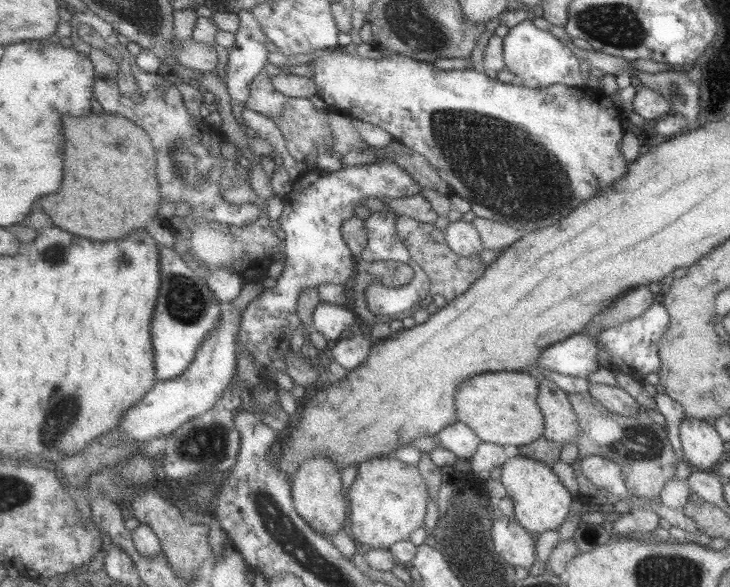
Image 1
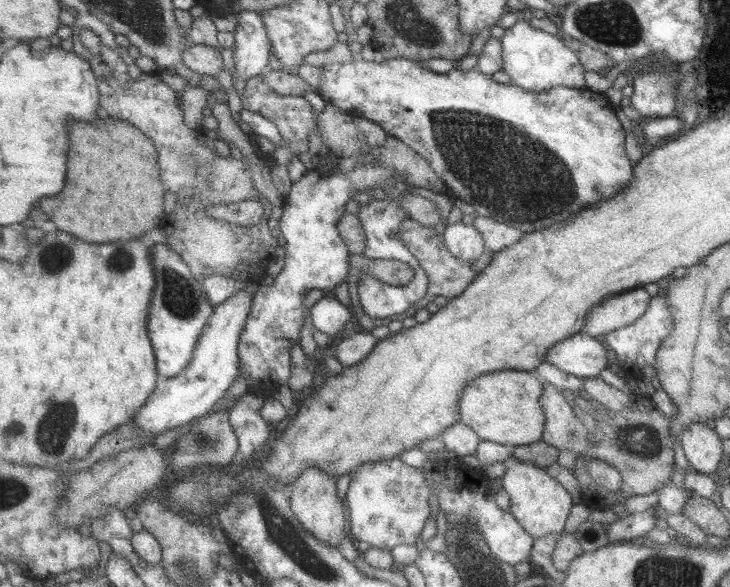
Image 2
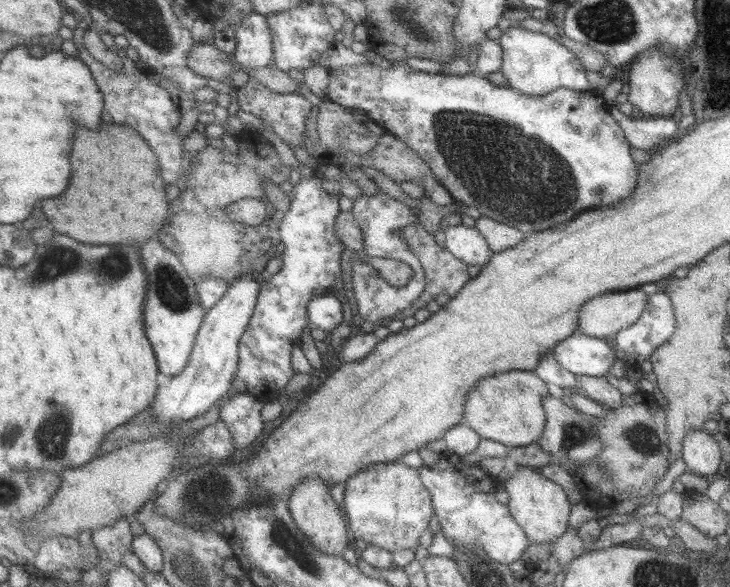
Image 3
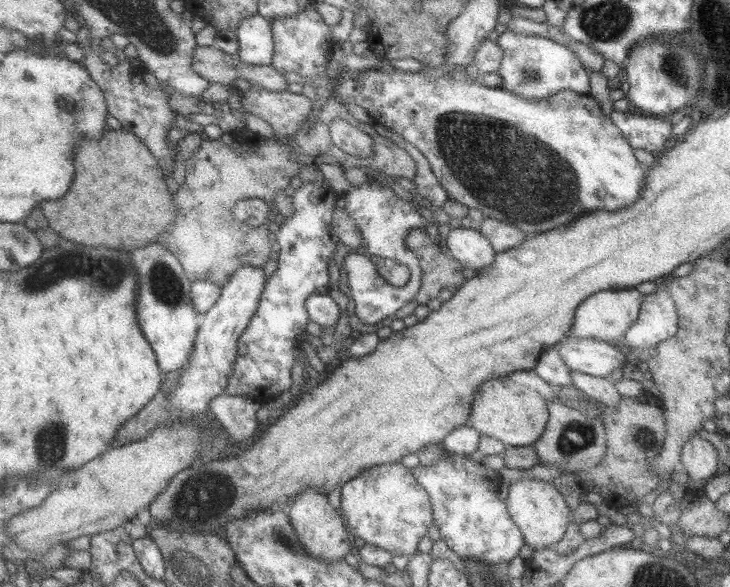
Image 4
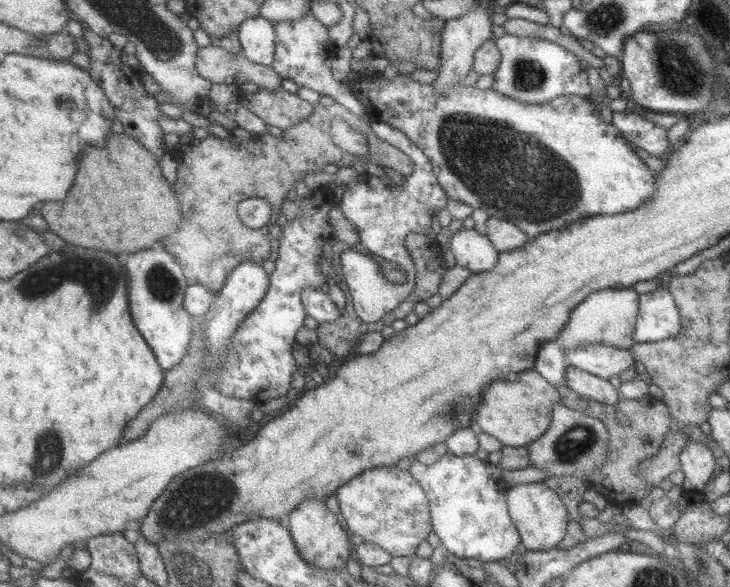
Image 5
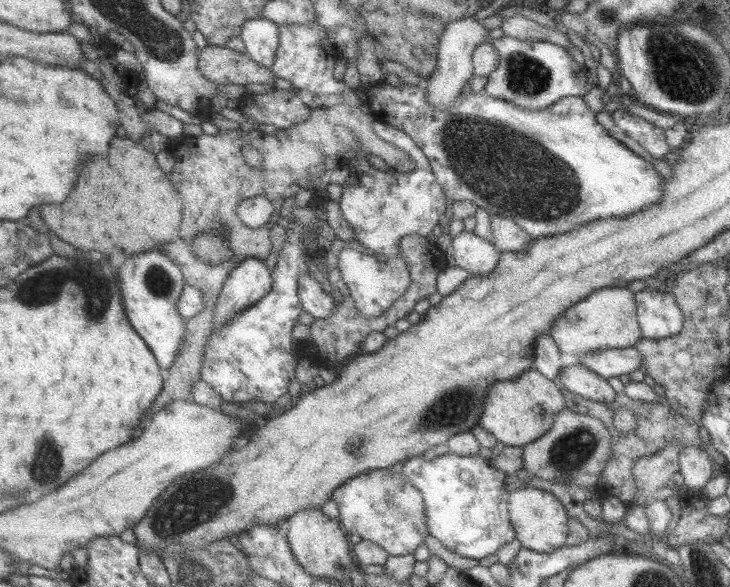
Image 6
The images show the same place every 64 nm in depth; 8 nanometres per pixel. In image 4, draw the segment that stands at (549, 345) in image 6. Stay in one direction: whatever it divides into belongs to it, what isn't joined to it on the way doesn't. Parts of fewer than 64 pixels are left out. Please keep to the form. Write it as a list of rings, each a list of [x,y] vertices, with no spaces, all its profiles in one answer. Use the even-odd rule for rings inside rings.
[[[557,342],[555,346],[547,348],[545,352],[541,352],[533,372],[543,380],[547,382],[547,386],[559,386],[559,388],[565,388],[571,384],[571,372],[567,370],[567,366],[563,364],[561,356],[559,356],[559,346],[561,342]]]

